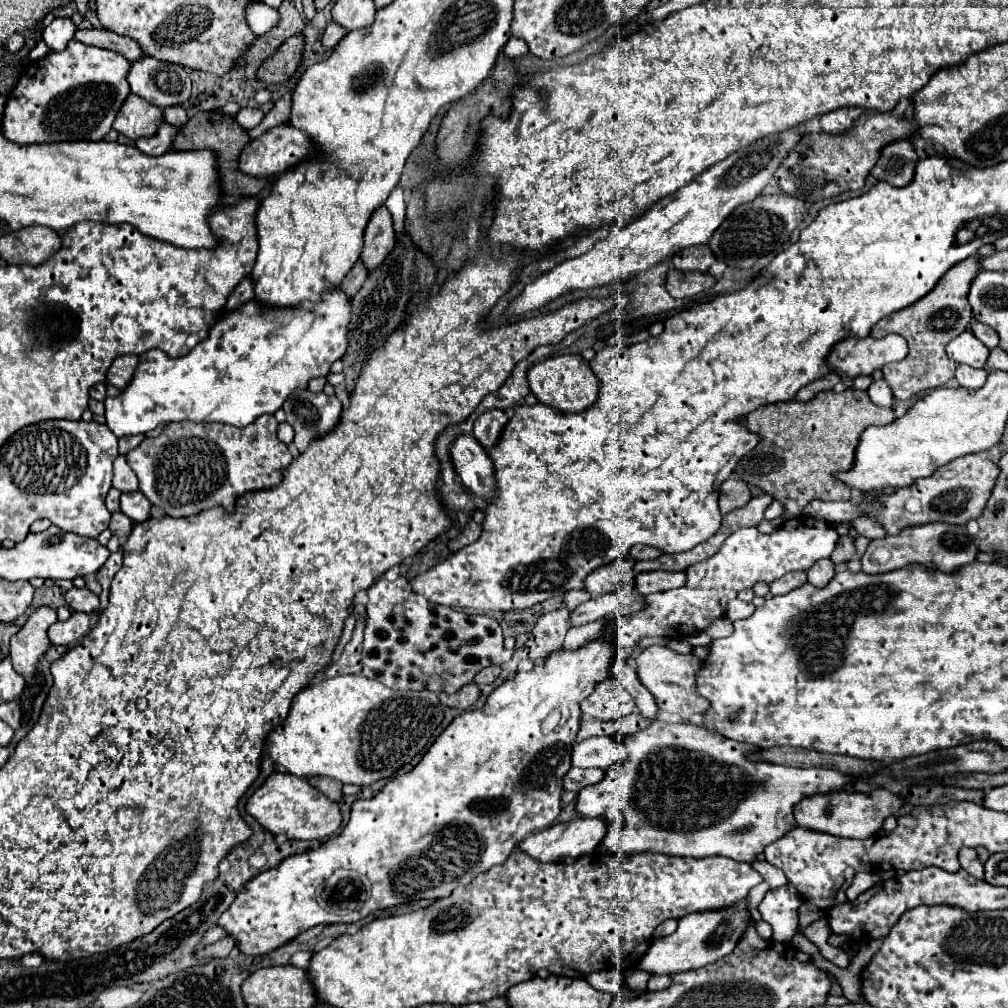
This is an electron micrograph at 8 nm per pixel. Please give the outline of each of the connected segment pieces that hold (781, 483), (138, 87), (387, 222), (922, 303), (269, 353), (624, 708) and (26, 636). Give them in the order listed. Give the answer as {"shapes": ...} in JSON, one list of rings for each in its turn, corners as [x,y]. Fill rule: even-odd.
{"shapes":[[[[847,389],[843,393],[835,391],[823,391],[817,393],[815,399],[801,403],[801,401],[785,401],[785,403],[775,403],[775,405],[765,405],[759,407],[757,411],[749,413],[745,417],[745,425],[757,435],[761,435],[761,443],[745,455],[745,459],[737,465],[737,479],[745,479],[749,485],[759,485],[765,493],[773,495],[773,499],[781,501],[787,509],[785,517],[799,517],[803,507],[813,501],[847,501],[851,499],[851,487],[845,485],[841,479],[837,479],[837,471],[851,471],[855,465],[855,449],[859,445],[861,433],[871,427],[871,425],[885,425],[893,423],[897,417],[891,407],[879,407],[875,405],[867,391],[857,391],[857,389]]],[[[141,57],[131,63],[127,83],[131,93],[161,109],[183,105],[191,95],[191,79],[185,69],[175,63],[161,63],[153,57]]],[[[383,205],[379,207],[365,229],[365,247],[361,253],[361,259],[365,259],[365,265],[369,269],[381,265],[385,255],[393,249],[395,243],[395,229],[393,229],[393,217],[389,209]]],[[[977,253],[957,263],[957,267],[953,267],[953,271],[947,271],[941,283],[937,283],[937,287],[929,295],[925,295],[925,299],[919,299],[917,303],[913,303],[913,307],[905,307],[889,315],[889,319],[881,319],[881,323],[871,331],[871,337],[885,337],[889,333],[897,333],[903,335],[909,343],[909,355],[903,361],[889,363],[883,367],[883,379],[889,383],[897,399],[911,399],[923,391],[943,387],[949,379],[953,379],[957,363],[947,357],[945,347],[951,339],[969,329],[973,311],[967,303],[967,293],[977,273],[983,271],[981,259],[983,257]]],[[[337,285],[337,287],[329,287],[323,295],[321,301],[313,303],[313,301],[303,301],[297,307],[267,307],[267,305],[259,305],[257,301],[249,301],[245,305],[241,305],[235,311],[221,311],[217,315],[217,321],[213,323],[213,327],[209,329],[209,337],[205,341],[201,341],[189,355],[181,357],[181,359],[173,359],[169,355],[165,355],[163,351],[151,349],[143,355],[139,355],[139,365],[135,369],[133,381],[113,399],[105,399],[105,419],[107,419],[107,427],[117,435],[117,437],[125,437],[125,435],[137,435],[137,433],[149,433],[153,429],[157,429],[159,425],[169,425],[169,423],[183,423],[183,421],[193,421],[193,423],[225,423],[225,425],[233,425],[233,427],[247,427],[249,423],[253,423],[257,417],[269,413],[273,415],[277,409],[281,409],[283,401],[289,397],[289,393],[293,393],[295,389],[305,389],[307,381],[313,377],[325,377],[329,375],[329,369],[333,365],[333,361],[341,359],[347,353],[349,347],[349,323],[351,323],[351,297],[345,295],[345,291]]],[[[613,677],[599,683],[595,691],[585,701],[581,701],[581,711],[601,721],[621,719],[629,715],[633,709],[635,709],[633,697],[619,683],[615,683]]],[[[51,607],[37,609],[17,635],[11,639],[11,661],[19,675],[33,677],[37,673],[37,663],[49,651],[51,641],[47,629],[57,621],[57,613]]]]}

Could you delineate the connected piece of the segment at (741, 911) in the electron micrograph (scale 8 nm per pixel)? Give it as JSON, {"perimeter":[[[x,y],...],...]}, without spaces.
{"perimeter":[[[743,899],[731,907],[685,915],[679,919],[679,927],[673,935],[655,939],[651,943],[651,947],[645,953],[639,967],[651,975],[653,973],[673,975],[673,973],[683,973],[689,969],[705,967],[709,963],[723,959],[725,955],[729,955],[749,925],[751,925],[751,909],[747,905],[747,899]]]}

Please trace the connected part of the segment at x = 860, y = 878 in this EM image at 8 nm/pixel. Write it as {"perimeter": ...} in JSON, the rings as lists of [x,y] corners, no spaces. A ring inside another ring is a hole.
{"perimeter":[[[857,875],[855,879],[853,879],[853,885],[847,889],[847,899],[851,901],[851,899],[857,899],[857,895],[861,895],[863,891],[867,891],[869,887],[873,887],[877,883],[877,879],[875,877],[869,877],[869,875]]]}

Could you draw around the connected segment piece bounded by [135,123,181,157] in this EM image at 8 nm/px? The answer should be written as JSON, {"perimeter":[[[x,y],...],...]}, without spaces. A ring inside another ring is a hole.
{"perimeter":[[[163,123],[159,127],[159,131],[153,135],[153,137],[147,137],[147,139],[137,139],[135,141],[135,147],[139,151],[143,151],[145,155],[165,155],[167,151],[171,151],[173,147],[173,141],[177,139],[181,127],[175,127],[175,125],[169,125],[169,123]]]}

